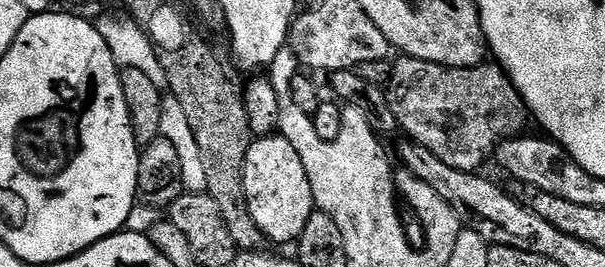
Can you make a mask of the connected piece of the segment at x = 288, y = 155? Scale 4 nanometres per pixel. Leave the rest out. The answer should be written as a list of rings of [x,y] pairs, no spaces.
[[[281,136],[256,137],[245,156],[243,187],[249,216],[253,216],[253,224],[257,224],[264,239],[268,243],[298,243],[305,220],[309,220],[316,204],[305,164],[301,164],[301,156],[297,156],[293,144]]]

